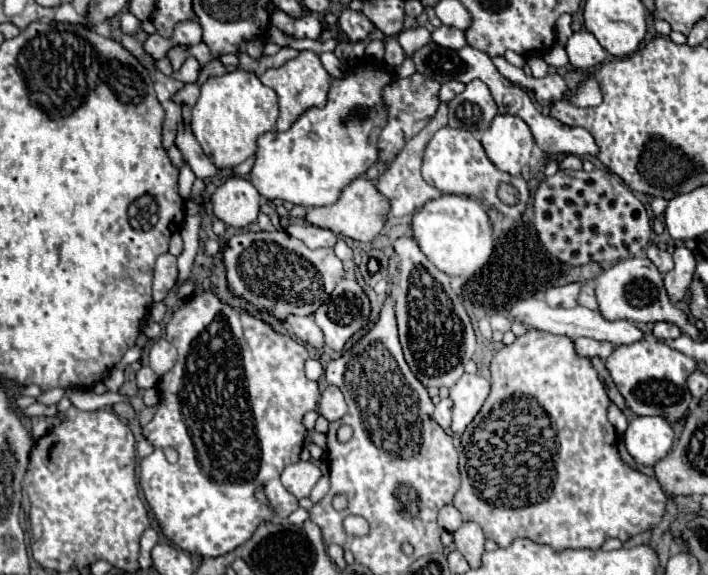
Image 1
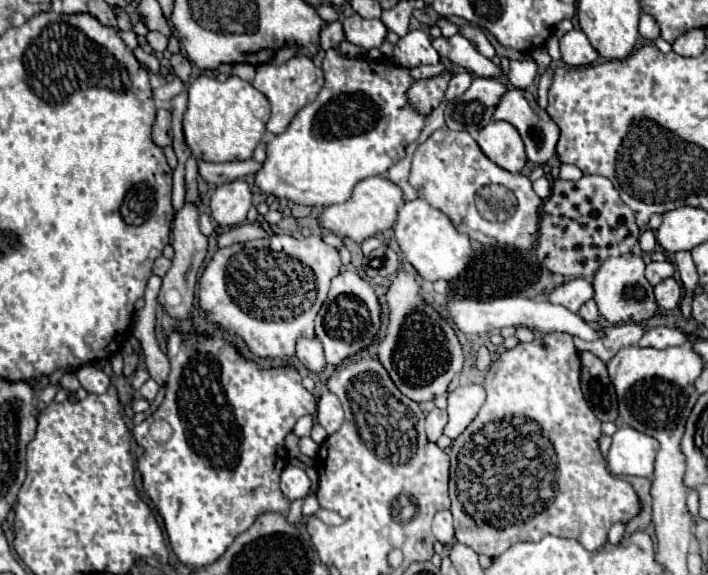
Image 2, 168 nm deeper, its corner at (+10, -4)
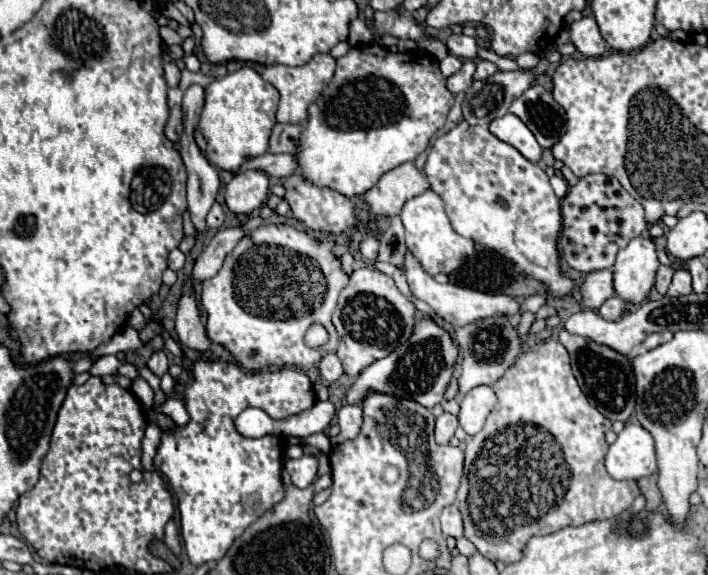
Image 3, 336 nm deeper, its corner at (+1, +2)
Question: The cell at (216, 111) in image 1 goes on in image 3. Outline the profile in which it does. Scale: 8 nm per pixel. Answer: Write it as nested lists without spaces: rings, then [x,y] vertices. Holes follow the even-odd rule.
[[[241,68],[223,78],[213,80],[205,88],[205,108],[201,112],[199,130],[207,140],[207,160],[227,172],[235,172],[247,158],[267,152],[271,128],[275,126],[279,92],[265,82],[253,68]]]

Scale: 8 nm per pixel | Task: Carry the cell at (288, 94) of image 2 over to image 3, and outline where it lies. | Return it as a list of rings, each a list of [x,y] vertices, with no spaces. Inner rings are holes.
[[[315,54],[307,64],[303,66],[283,66],[276,64],[263,66],[260,75],[273,84],[279,94],[279,110],[277,110],[277,122],[287,122],[287,124],[303,124],[307,118],[307,108],[313,104],[313,100],[319,98],[321,90],[329,84],[335,72],[335,58],[331,54]]]

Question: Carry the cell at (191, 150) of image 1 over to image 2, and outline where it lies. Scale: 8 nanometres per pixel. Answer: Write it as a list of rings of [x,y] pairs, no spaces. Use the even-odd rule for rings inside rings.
[[[242,160],[242,162],[226,162],[226,164],[208,164],[208,162],[200,162],[198,170],[200,176],[214,186],[220,186],[224,182],[232,182],[236,178],[244,178],[248,174],[256,174],[260,170],[262,164],[258,164],[256,160]]]

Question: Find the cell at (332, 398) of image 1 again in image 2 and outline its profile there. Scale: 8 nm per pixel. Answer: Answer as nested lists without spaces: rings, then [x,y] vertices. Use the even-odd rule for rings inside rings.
[[[324,392],[318,400],[318,422],[328,432],[334,434],[344,424],[344,410],[340,406],[340,400],[332,392]]]

